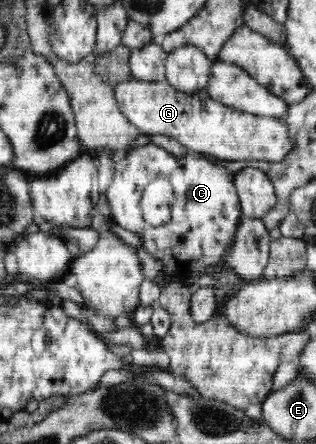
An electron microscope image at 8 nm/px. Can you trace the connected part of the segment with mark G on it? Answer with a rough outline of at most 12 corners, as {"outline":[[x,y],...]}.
{"outline":[[167,78],[117,84],[144,138],[223,161],[277,162],[286,118],[237,111]]}

